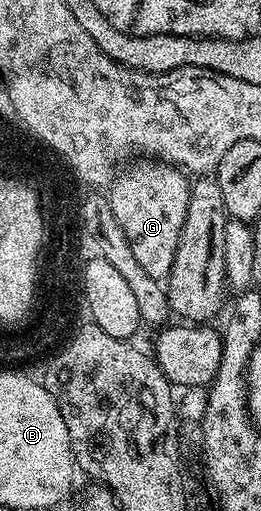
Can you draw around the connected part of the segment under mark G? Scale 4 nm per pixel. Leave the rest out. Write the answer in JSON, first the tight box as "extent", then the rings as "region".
{"extent":[110,159,191,279],"region":[[[140,159],[133,165],[132,177],[117,176],[110,186],[113,213],[143,270],[164,279],[169,276],[178,251],[191,184],[184,170],[159,159]]]}

